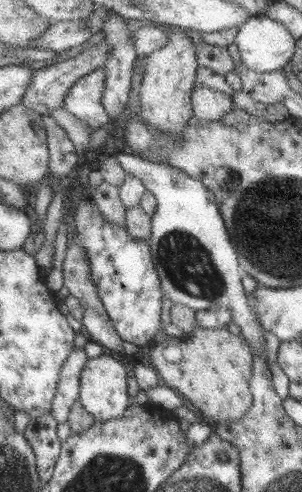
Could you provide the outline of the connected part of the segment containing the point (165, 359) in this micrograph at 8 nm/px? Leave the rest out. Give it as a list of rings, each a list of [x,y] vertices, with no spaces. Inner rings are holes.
[[[224,325],[218,329],[196,327],[182,337],[166,336],[156,342],[149,356],[161,384],[172,389],[188,406],[199,411],[203,421],[213,426],[223,421],[242,419],[251,406],[251,349],[242,337],[230,334]],[[172,344],[181,353],[172,353]]]

